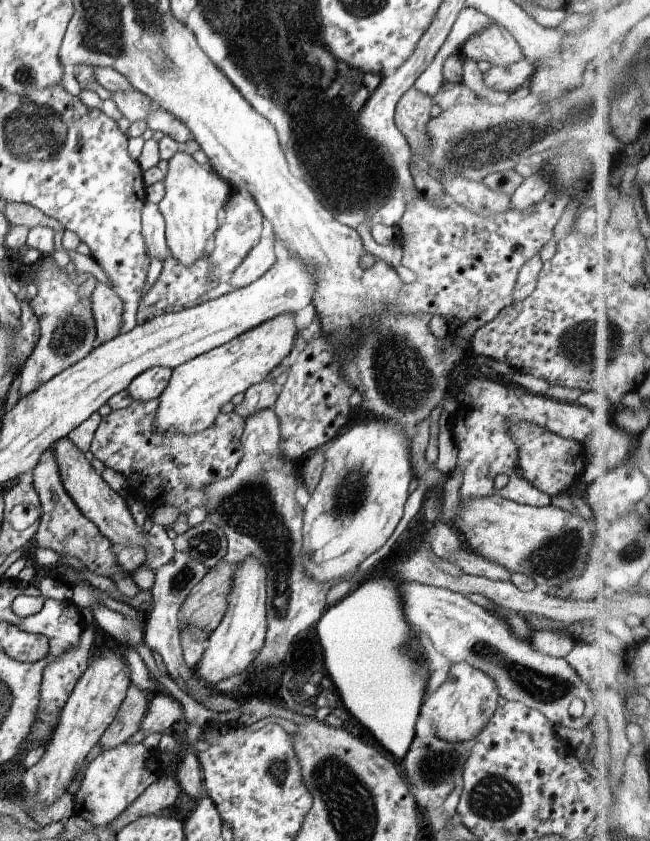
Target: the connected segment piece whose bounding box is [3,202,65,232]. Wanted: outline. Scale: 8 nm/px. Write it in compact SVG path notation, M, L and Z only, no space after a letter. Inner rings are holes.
M8 203L3 214L10 226L24 226L29 230L36 228L36 226L42 226L44 228L52 228L55 231L65 231L64 226L58 224L56 220L44 215L42 211L26 203Z

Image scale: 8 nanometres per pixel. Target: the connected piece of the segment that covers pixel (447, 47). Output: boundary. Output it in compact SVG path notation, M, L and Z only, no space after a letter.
M472 7L462 9L450 31L449 37L440 47L434 60L430 62L430 68L442 68L442 66L449 63L452 56L460 52L466 39L488 26L490 21L490 18L484 13L478 12Z

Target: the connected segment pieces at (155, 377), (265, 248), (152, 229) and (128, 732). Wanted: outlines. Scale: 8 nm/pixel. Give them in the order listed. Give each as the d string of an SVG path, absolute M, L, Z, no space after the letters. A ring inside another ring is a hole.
M152 368L140 374L127 389L128 394L136 402L150 402L162 395L168 387L171 370L168 368Z
M261 238L234 270L230 284L237 289L249 286L260 279L276 261L273 238Z
M145 202L141 211L141 232L150 259L158 258L164 262L171 256L165 242L165 221L158 204Z
M131 685L128 688L118 715L114 718L114 722L108 726L106 732L102 734L99 741L102 744L103 751L122 745L139 731L142 720L148 712L151 699L152 694L140 690L138 686Z

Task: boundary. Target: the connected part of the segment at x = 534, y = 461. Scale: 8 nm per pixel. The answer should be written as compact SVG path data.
M520 421L509 427L509 433L519 450L519 467L524 478L548 496L563 494L572 486L578 487L589 459L584 442L565 439L539 425Z

